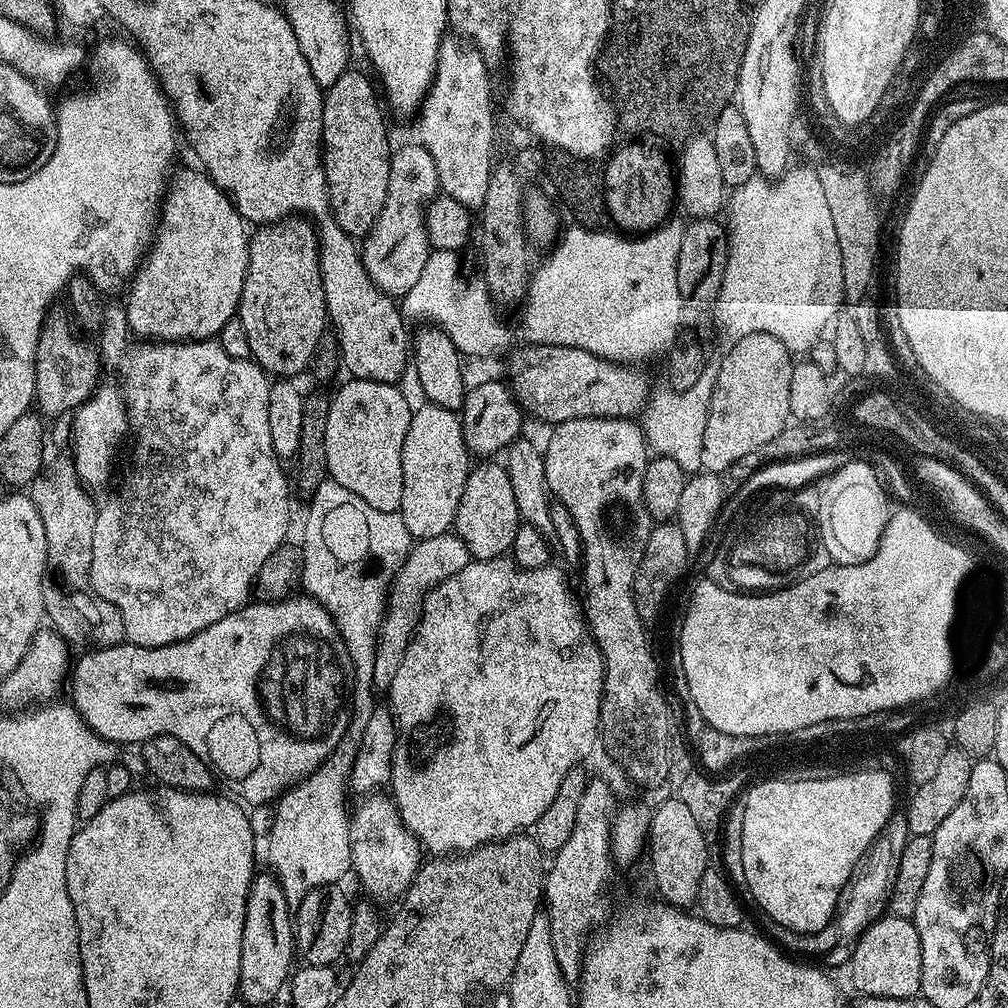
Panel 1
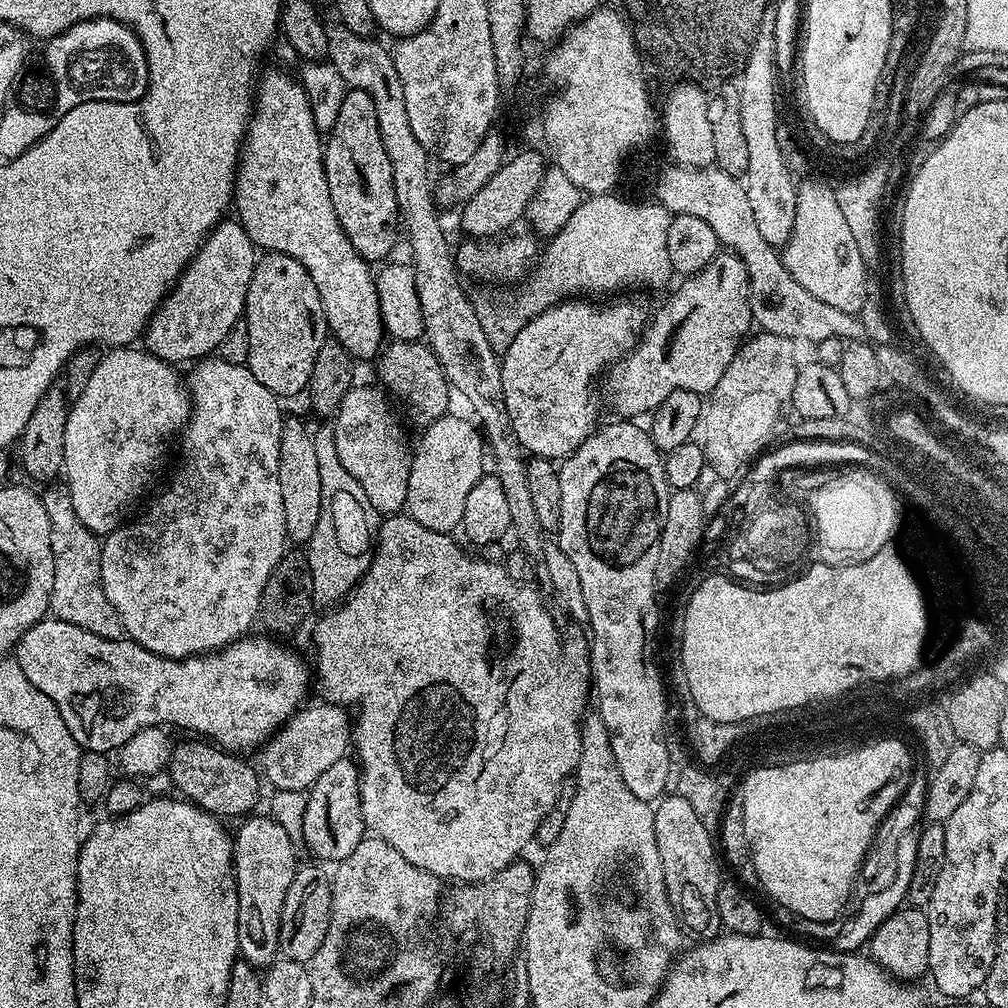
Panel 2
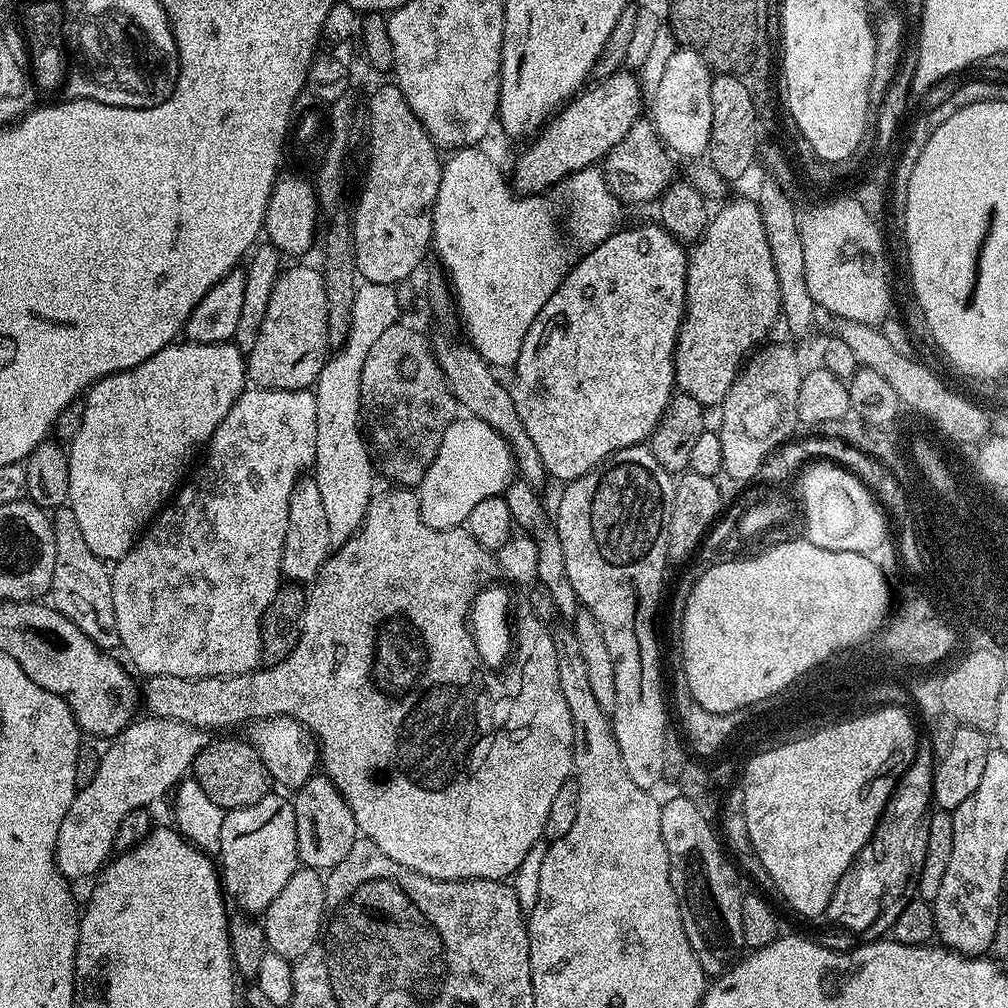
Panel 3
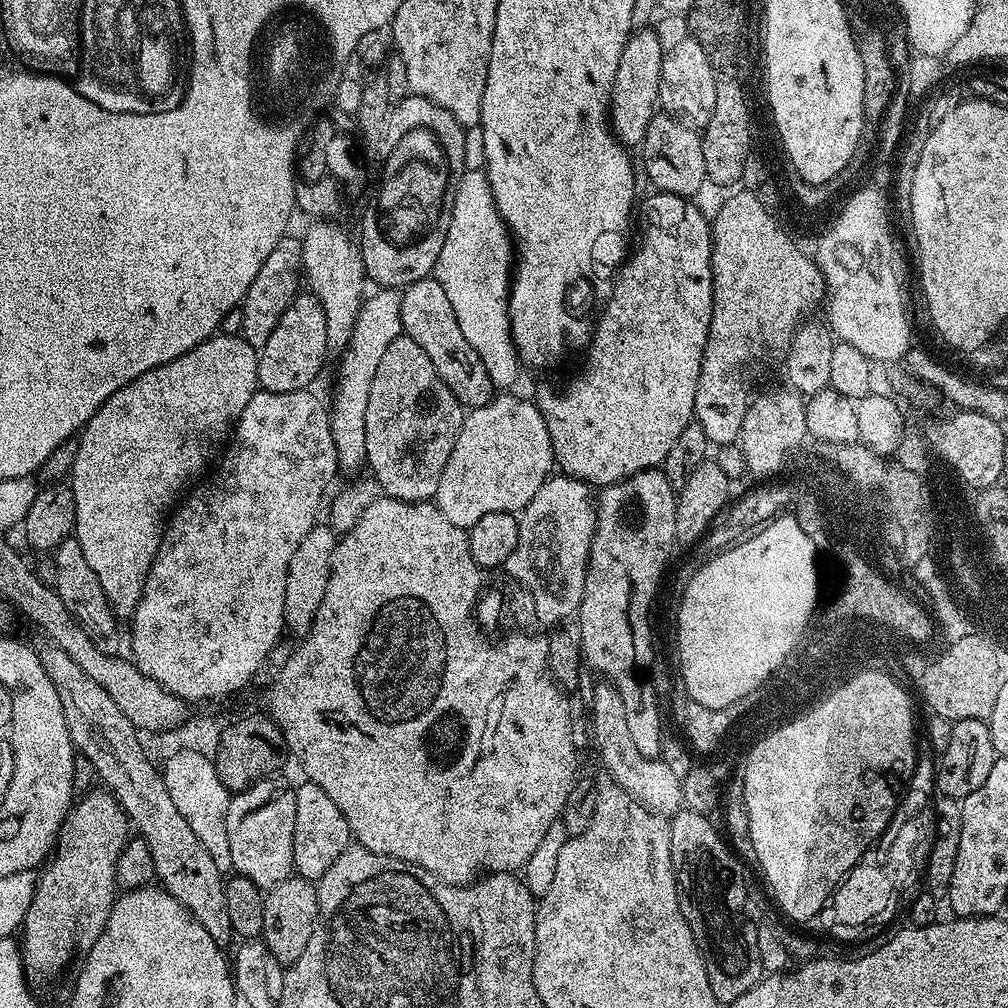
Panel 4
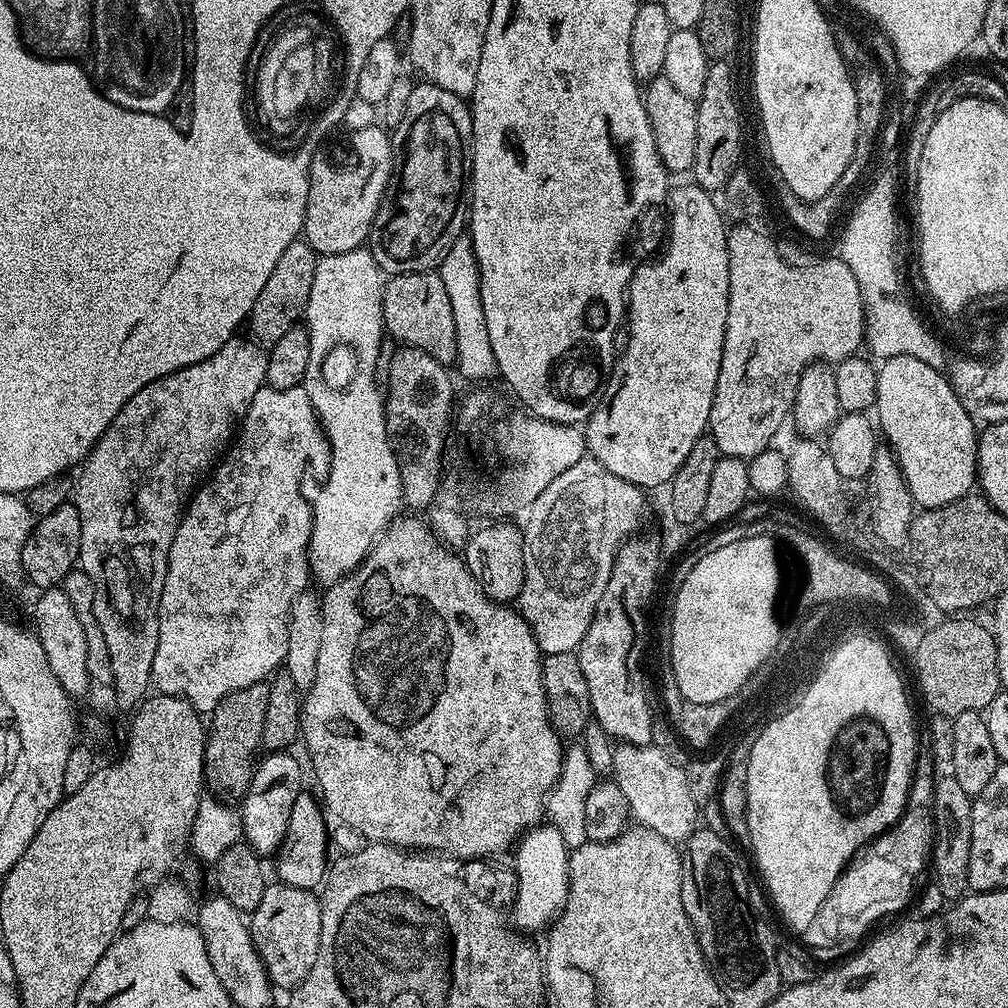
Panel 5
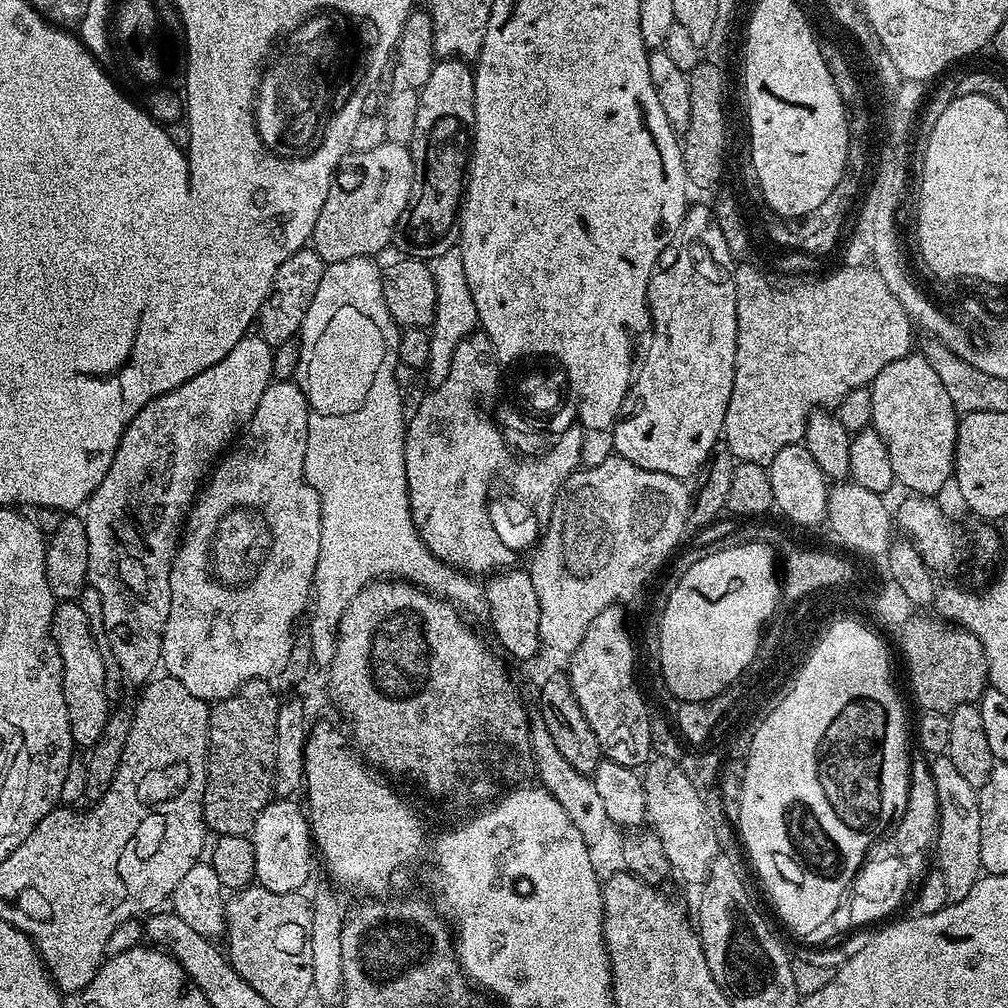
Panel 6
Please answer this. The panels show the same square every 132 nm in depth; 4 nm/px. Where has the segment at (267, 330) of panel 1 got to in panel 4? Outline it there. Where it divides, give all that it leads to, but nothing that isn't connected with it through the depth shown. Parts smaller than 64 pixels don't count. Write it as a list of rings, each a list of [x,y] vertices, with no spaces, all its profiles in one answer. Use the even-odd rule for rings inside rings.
[[[297,294],[290,306],[286,306],[286,314],[278,318],[274,334],[266,338],[266,346],[258,349],[256,378],[259,387],[266,392],[303,392],[311,389],[328,355],[325,314],[318,298],[311,294]]]

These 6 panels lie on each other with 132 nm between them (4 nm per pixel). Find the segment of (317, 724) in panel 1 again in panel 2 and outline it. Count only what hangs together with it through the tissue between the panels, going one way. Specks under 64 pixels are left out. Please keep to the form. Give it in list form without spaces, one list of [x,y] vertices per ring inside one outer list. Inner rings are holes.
[[[45,618],[39,620],[34,626],[30,626],[30,630],[26,630],[22,634],[22,638],[15,646],[14,658],[18,662],[18,666],[22,666],[22,674],[26,674],[26,678],[30,678],[30,682],[34,686],[38,686],[38,690],[42,690],[42,694],[46,694],[46,698],[50,698],[50,702],[54,702],[54,706],[58,706],[58,714],[62,714],[62,722],[66,722],[66,730],[70,730],[74,742],[78,742],[80,749],[85,752],[112,754],[121,749],[124,744],[130,742],[130,738],[138,734],[139,731],[147,728],[164,728],[169,726],[168,724],[173,724],[176,728],[186,728],[190,731],[188,732],[190,734],[207,738],[216,747],[223,748],[226,752],[248,754],[244,752],[254,750],[256,752],[295,715],[301,705],[305,703],[304,695],[308,692],[308,684],[310,688],[310,668],[309,665],[308,668],[304,665],[303,658],[298,653],[291,652],[284,645],[287,643],[281,642],[271,635],[263,635],[249,634],[242,636],[239,640],[235,640],[234,643],[228,645],[227,648],[220,649],[219,652],[210,652],[203,656],[188,656],[185,660],[171,660],[146,650],[141,644],[136,644],[130,639],[107,640],[106,638],[98,638],[98,634],[90,634],[86,630],[82,630],[82,626],[74,626],[65,620]]]

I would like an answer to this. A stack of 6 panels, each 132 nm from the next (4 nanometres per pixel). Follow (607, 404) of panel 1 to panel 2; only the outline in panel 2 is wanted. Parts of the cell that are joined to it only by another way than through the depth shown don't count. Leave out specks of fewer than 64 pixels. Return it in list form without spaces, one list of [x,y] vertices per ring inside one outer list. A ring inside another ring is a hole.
[[[721,250],[702,270],[693,276],[681,279],[676,293],[661,306],[657,312],[651,313],[650,319],[636,345],[627,356],[616,361],[608,369],[602,380],[602,396],[617,412],[620,418],[640,418],[643,412],[655,413],[656,407],[674,390],[690,390],[707,394],[718,386],[722,374],[726,374],[726,366],[734,362],[734,354],[740,349],[746,337],[753,331],[754,321],[750,310],[752,291],[748,289],[748,271],[735,252]]]

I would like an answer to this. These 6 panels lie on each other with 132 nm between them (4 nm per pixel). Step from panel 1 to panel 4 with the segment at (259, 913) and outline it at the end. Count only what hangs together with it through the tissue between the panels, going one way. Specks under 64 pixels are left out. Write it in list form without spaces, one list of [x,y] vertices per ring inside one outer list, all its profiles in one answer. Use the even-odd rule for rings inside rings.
[[[280,779],[259,780],[254,786],[235,793],[226,812],[226,837],[230,842],[232,867],[262,890],[287,880],[294,872],[292,859],[296,788]]]

